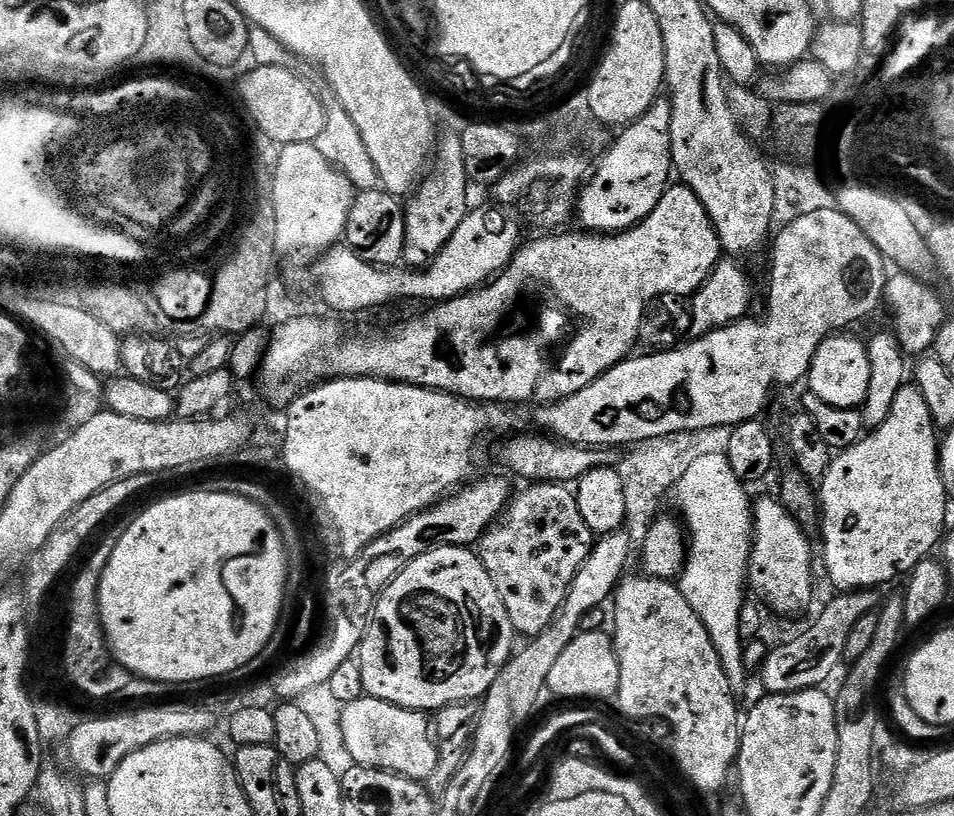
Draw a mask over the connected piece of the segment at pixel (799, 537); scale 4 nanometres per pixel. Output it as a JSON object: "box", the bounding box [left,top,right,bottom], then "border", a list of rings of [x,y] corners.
{"box":[748,495,812,616],"border":[[[775,495],[755,501],[752,557],[748,563],[748,584],[756,591],[755,599],[765,609],[780,616],[796,616],[812,604],[812,544],[804,525],[789,518],[788,511]]]}

